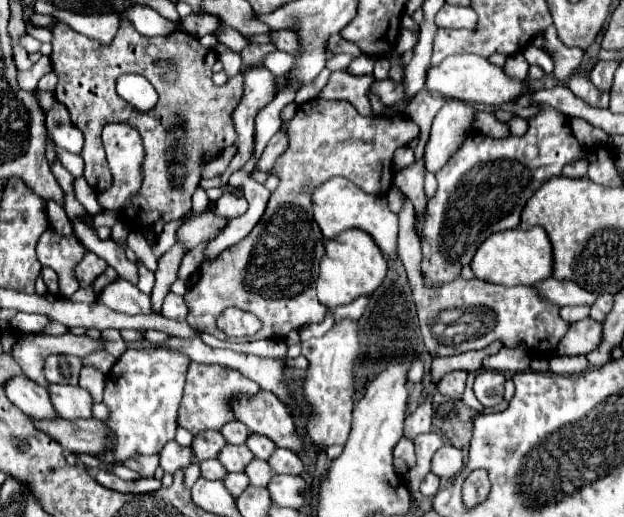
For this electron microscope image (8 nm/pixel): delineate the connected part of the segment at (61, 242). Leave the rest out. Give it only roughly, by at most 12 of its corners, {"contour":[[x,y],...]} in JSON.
{"contour":[[54,229],[40,235],[36,255],[58,275],[62,297],[78,291],[74,267],[86,247]]}

